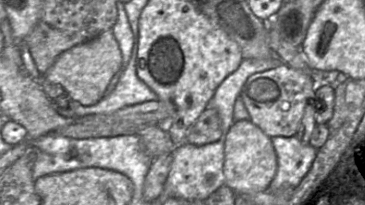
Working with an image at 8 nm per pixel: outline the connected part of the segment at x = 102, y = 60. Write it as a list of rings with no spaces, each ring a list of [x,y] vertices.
[[[110,29],[64,51],[48,69],[45,76],[51,83],[60,85],[72,101],[88,106],[102,99],[112,77],[120,69],[121,63],[121,49],[113,30]]]

